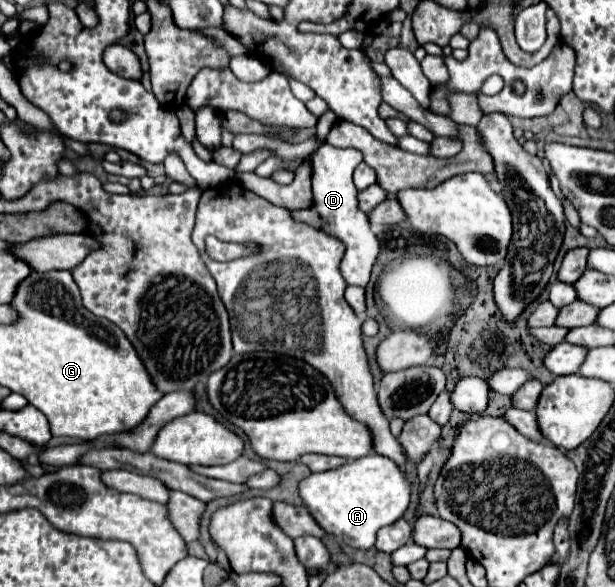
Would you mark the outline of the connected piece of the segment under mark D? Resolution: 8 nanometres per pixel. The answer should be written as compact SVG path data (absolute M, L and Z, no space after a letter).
M323 144L317 152L313 152L307 158L293 158L291 162L286 162L278 157L271 156L262 162L255 173L261 177L268 178L275 171L286 170L295 173L303 162L311 164L311 174L313 174L313 204L305 210L295 210L293 218L297 222L309 224L313 228L325 230L331 236L339 238L345 244L345 256L341 260L341 274L347 284L355 286L367 286L373 262L379 254L379 242L375 234L369 228L367 214L357 208L357 188L353 184L353 170L361 162L361 152L355 148L335 148L331 144Z

